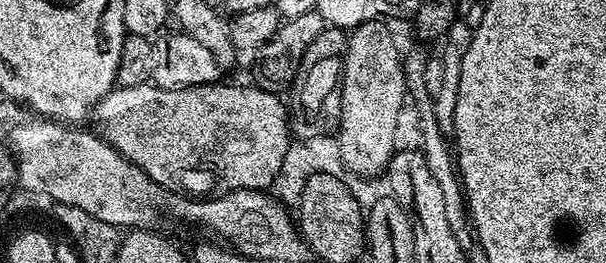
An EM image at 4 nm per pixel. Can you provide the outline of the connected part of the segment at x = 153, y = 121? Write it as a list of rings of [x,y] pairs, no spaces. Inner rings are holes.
[[[148,82],[141,86],[129,86],[128,88],[120,88],[118,86],[112,88],[111,93],[103,98],[95,107],[93,120],[99,123],[98,131],[101,133],[107,143],[113,145],[115,149],[122,154],[125,159],[131,161],[132,164],[138,166],[142,172],[149,174],[149,178],[153,178],[153,182],[164,186],[170,185],[171,176],[175,176],[178,172],[212,172],[217,179],[224,185],[224,189],[233,188],[257,188],[260,190],[270,189],[270,184],[279,176],[283,164],[288,163],[287,151],[293,145],[293,128],[289,123],[289,112],[287,116],[287,108],[282,104],[280,97],[274,92],[267,92],[264,88],[258,86],[250,86],[251,88],[234,88],[231,84],[220,82],[218,84],[202,84],[201,86],[193,86],[192,88],[156,88],[154,83]]]

